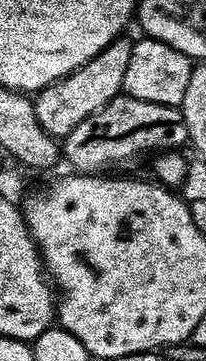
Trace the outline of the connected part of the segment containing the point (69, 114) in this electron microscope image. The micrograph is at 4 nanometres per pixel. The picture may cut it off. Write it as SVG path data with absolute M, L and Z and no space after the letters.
M121 35L116 40L111 41L102 52L94 55L82 67L78 67L70 75L50 83L45 89L35 94L32 106L34 115L38 123L54 139L63 139L82 123L94 111L106 107L110 99L121 96L124 93L124 80L126 79L126 67L130 64L130 51L132 50L132 41L127 36Z

